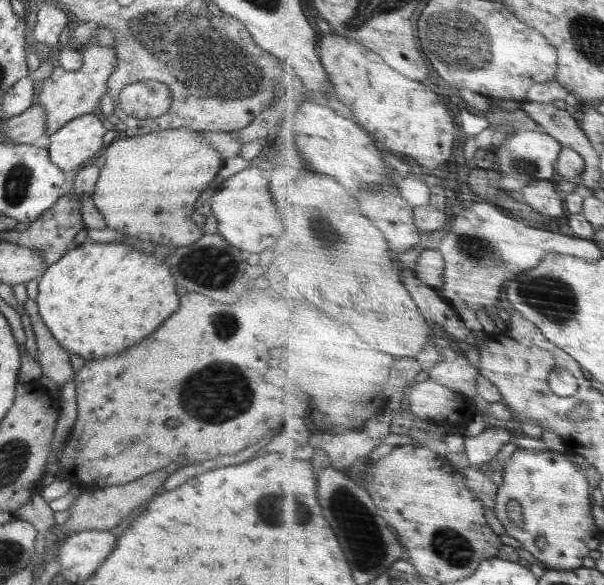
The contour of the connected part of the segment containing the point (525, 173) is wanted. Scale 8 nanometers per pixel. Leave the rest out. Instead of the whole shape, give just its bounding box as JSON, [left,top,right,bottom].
[496,130,565,193]

